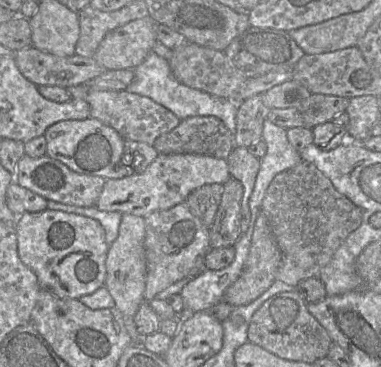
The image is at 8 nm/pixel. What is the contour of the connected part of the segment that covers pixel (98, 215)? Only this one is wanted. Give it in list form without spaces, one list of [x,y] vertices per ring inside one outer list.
[[[49,200],[47,208],[51,210],[59,210],[63,212],[78,214],[97,220],[105,231],[105,240],[111,245],[118,236],[119,225],[122,214],[120,212],[101,211],[93,207],[79,207],[75,205],[67,205]]]

